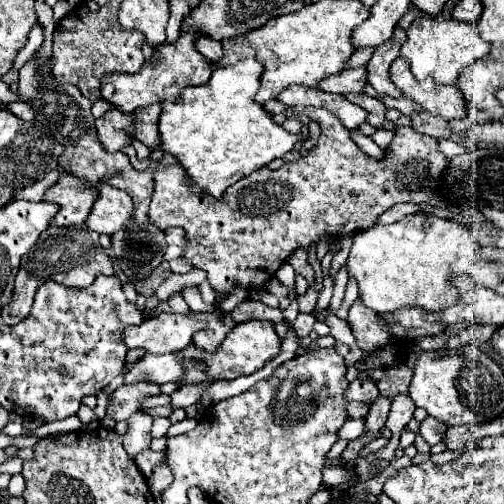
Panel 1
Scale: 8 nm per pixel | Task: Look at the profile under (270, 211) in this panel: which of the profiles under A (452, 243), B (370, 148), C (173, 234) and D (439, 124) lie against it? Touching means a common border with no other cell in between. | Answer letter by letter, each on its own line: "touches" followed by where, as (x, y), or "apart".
A: touches (460, 224)
B: touches (361, 149)
C: touches (179, 228)
D: touches (422, 133)

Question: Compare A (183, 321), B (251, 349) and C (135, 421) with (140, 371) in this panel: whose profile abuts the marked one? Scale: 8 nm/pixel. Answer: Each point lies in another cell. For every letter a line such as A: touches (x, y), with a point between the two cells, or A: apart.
A: touches (161, 353)
B: touches (184, 366)
C: apart

